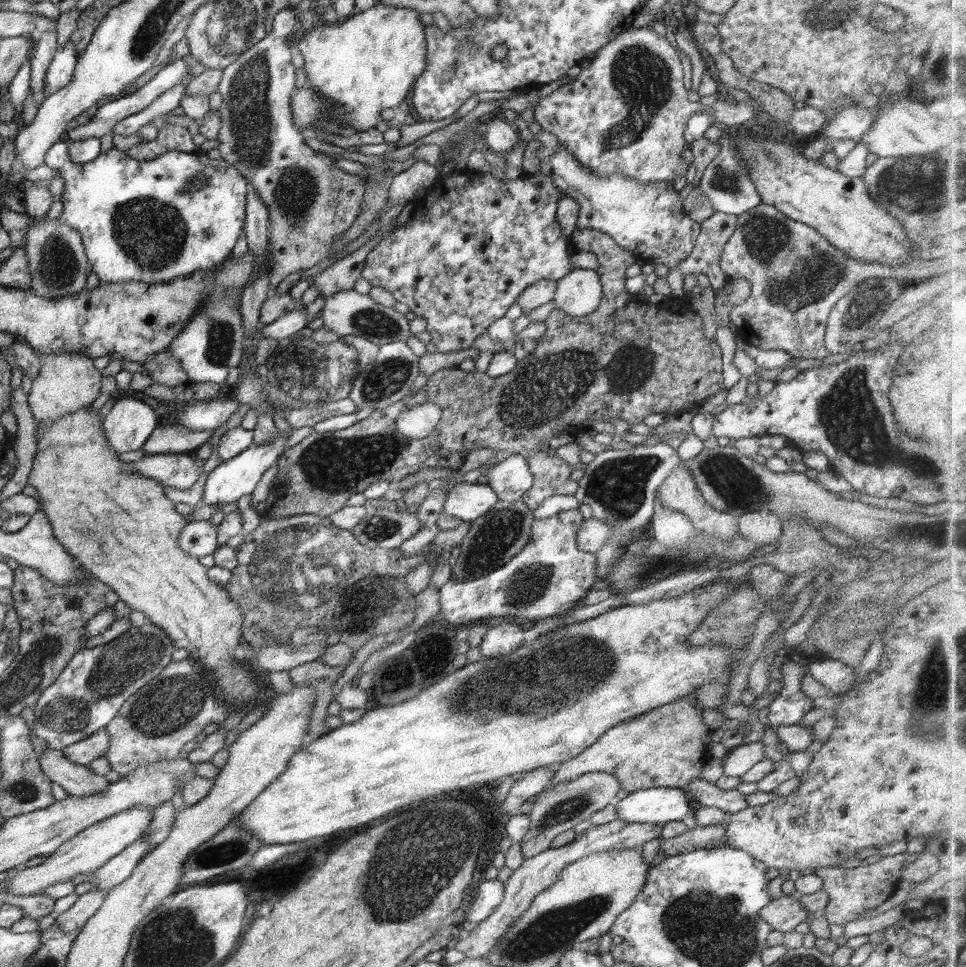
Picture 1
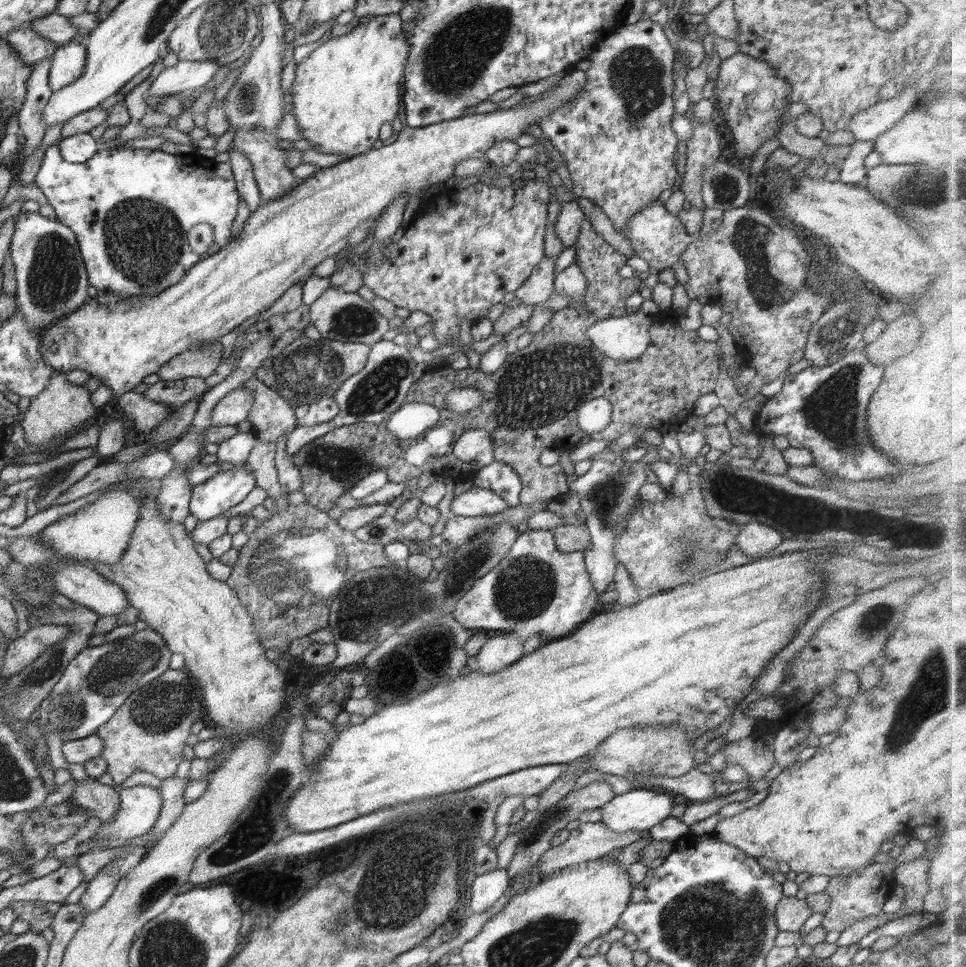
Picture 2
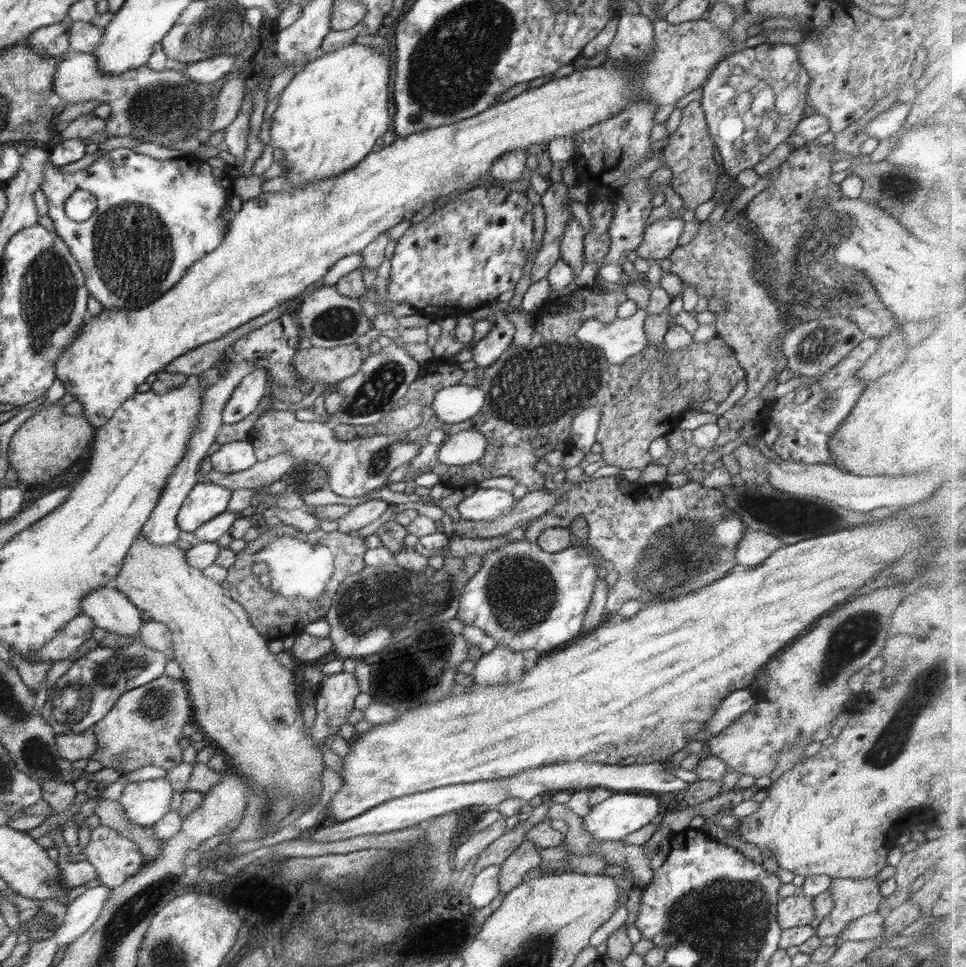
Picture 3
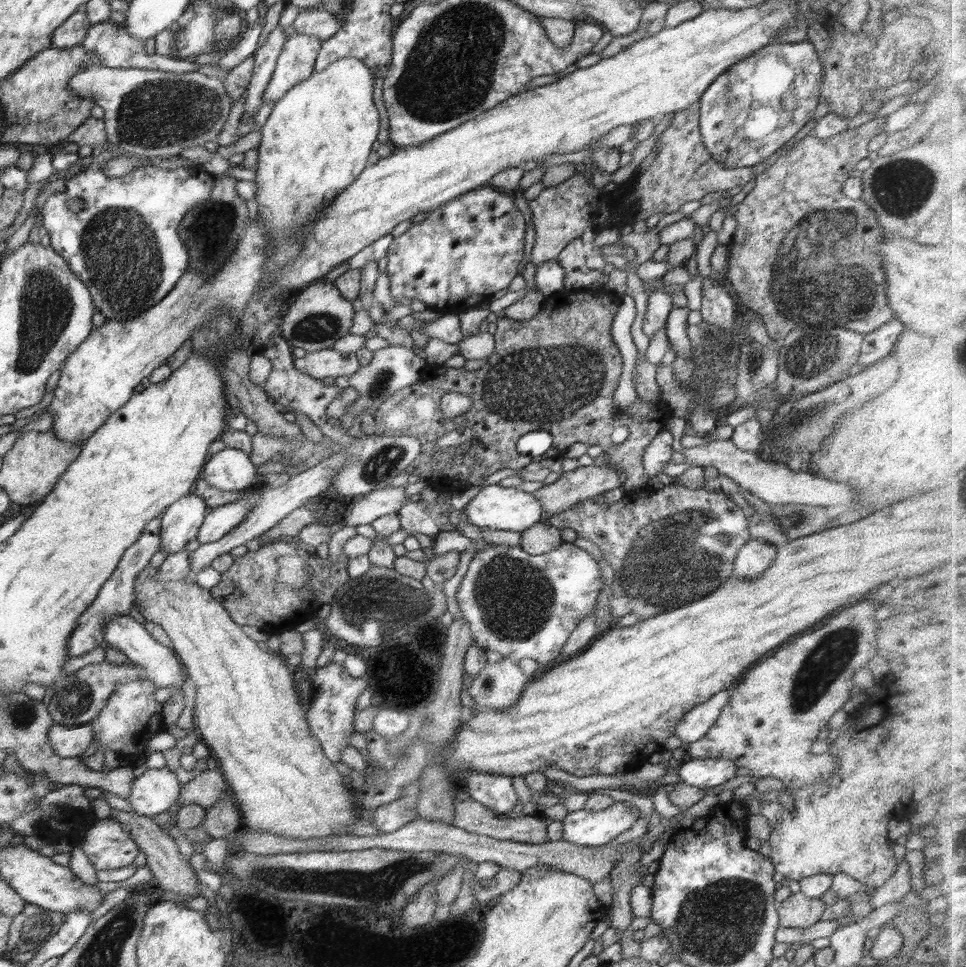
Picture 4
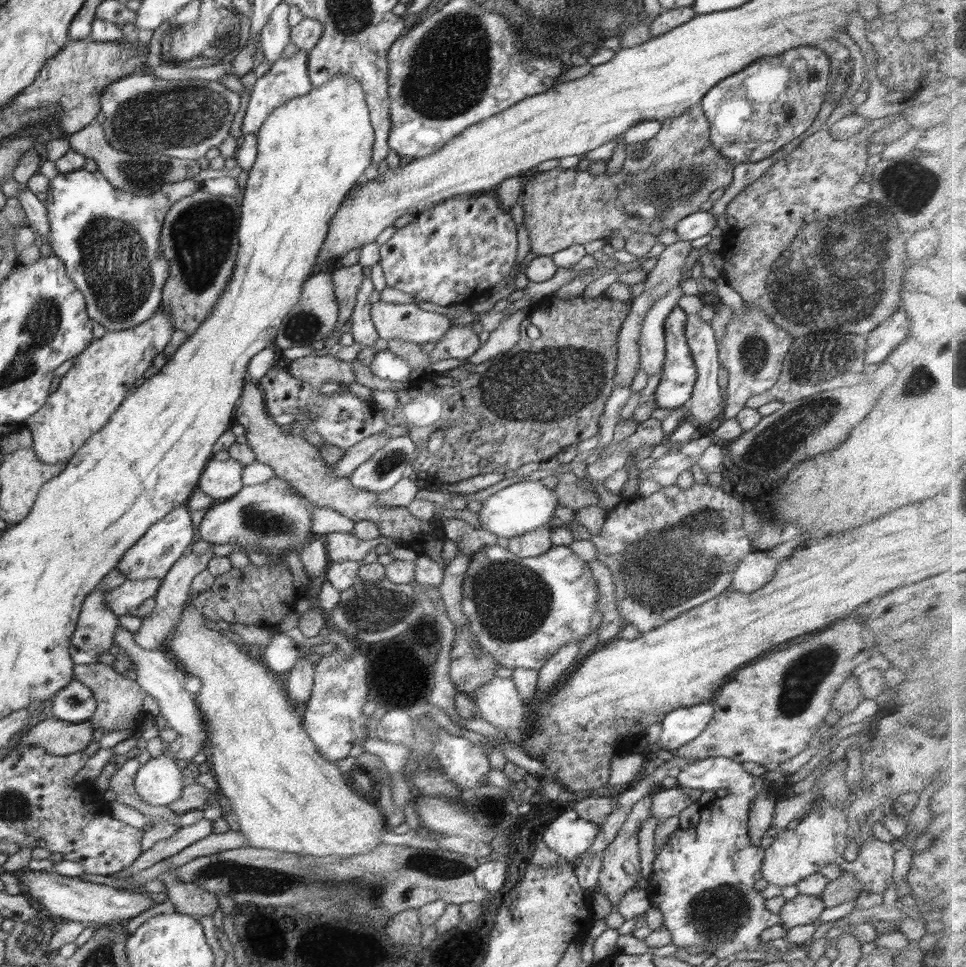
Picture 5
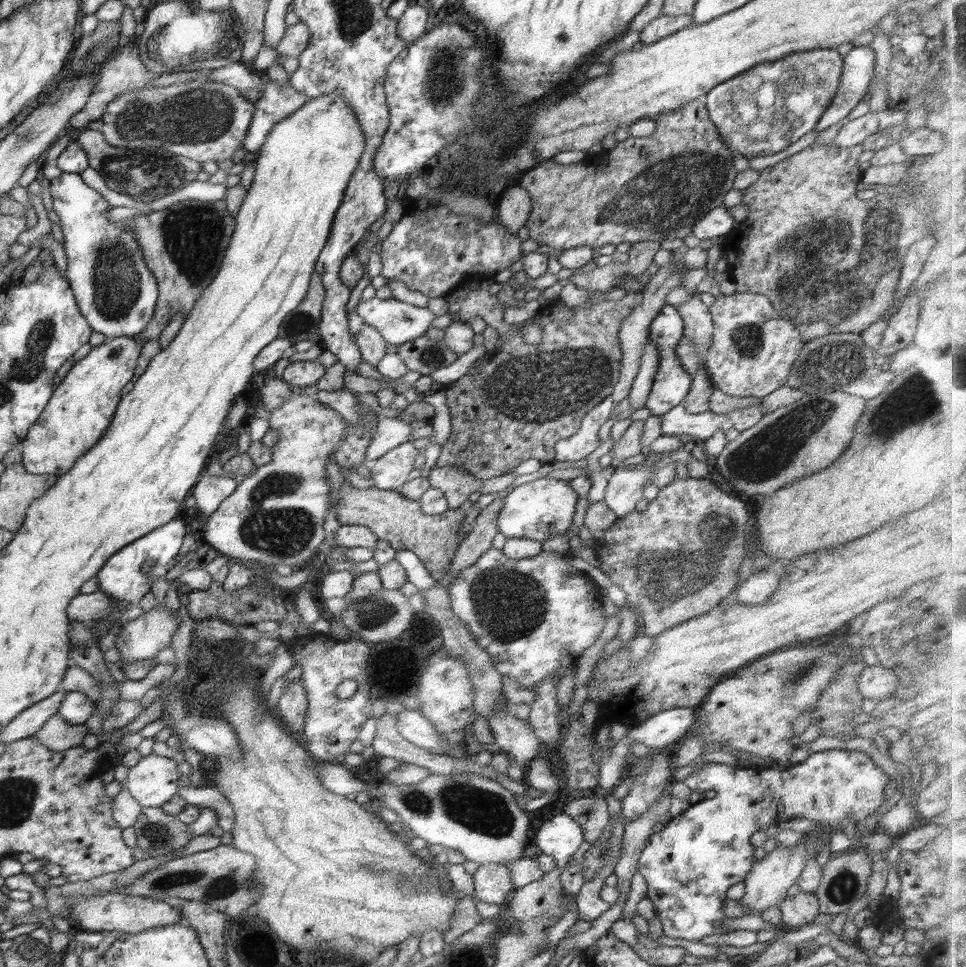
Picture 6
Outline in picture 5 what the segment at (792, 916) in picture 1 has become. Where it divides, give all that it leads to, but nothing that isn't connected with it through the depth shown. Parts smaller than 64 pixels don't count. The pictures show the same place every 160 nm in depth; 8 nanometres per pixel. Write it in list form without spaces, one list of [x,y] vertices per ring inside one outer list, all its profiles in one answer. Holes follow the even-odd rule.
[[[800,893],[795,898],[787,900],[779,912],[780,925],[785,929],[794,926],[806,926],[819,920],[826,905],[820,897]]]

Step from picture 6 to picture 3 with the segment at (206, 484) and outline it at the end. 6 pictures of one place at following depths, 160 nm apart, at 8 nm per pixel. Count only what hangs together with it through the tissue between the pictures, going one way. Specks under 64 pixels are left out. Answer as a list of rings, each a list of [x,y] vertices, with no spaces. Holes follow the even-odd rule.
[[[249,441],[230,442],[220,447],[220,450],[210,457],[212,469],[220,473],[241,472],[252,468],[257,459],[254,447]]]

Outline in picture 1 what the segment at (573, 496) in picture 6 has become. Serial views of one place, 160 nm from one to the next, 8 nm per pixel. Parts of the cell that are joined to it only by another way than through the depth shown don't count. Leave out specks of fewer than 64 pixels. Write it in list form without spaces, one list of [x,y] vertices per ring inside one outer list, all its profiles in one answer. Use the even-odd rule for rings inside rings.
[[[462,482],[452,484],[451,492],[446,495],[442,511],[468,522],[480,518],[488,510],[494,508],[498,502],[498,496],[490,486]]]

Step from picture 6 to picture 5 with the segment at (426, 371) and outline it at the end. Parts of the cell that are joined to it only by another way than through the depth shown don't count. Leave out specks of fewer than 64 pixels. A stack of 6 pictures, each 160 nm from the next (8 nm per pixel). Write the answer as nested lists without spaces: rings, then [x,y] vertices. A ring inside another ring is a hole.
[[[399,338],[388,340],[387,343],[390,352],[407,360],[408,364],[414,369],[420,368],[424,371],[445,372],[459,367],[464,362],[464,360],[460,359],[431,361],[429,353],[424,352],[420,347],[421,344],[414,344]]]

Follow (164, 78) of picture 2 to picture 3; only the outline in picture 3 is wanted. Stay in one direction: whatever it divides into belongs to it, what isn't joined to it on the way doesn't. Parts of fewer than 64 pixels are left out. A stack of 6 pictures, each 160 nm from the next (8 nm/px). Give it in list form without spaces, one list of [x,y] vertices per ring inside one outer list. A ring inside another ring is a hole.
[[[244,46],[238,53],[221,54],[200,62],[188,63],[185,73],[192,82],[200,82],[200,84],[218,82],[231,72],[234,62],[246,48],[247,46]]]

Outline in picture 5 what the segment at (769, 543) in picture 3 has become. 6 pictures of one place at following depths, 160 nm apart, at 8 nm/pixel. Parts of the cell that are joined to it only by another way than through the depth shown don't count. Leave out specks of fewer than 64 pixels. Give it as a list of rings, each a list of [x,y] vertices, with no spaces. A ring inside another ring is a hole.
[[[754,548],[743,555],[736,570],[732,572],[731,590],[750,594],[764,588],[774,577],[778,560],[768,557],[767,551]]]

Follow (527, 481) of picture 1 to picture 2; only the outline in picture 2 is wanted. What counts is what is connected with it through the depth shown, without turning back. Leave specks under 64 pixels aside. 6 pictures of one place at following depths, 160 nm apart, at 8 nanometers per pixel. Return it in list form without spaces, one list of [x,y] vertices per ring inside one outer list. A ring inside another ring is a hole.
[[[493,461],[490,465],[478,469],[471,477],[475,486],[492,490],[504,498],[510,507],[521,504],[522,482],[512,467],[500,461]]]

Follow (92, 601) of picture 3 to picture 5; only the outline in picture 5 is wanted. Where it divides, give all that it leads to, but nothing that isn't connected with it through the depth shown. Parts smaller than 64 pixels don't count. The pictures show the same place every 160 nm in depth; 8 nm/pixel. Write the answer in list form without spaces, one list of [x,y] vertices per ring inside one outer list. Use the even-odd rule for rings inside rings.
[[[118,626],[115,630],[114,642],[114,645],[124,648],[125,653],[135,662],[137,668],[135,681],[144,689],[144,692],[147,692],[148,695],[150,694],[158,701],[161,725],[168,726],[168,728],[178,732],[180,749],[174,753],[173,757],[190,762],[209,741],[209,730],[203,721],[200,710],[198,710],[195,695],[184,688],[186,682],[185,671],[178,668],[176,663],[173,663],[174,659],[171,656],[170,659],[167,659],[169,654],[164,647],[156,650],[140,648],[134,642],[133,633],[128,632],[122,626]]]

